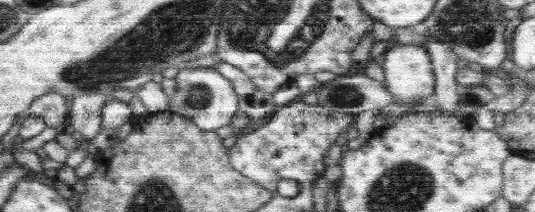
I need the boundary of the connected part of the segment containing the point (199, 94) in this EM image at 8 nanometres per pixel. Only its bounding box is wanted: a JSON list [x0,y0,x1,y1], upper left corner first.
[168,68,239,131]

